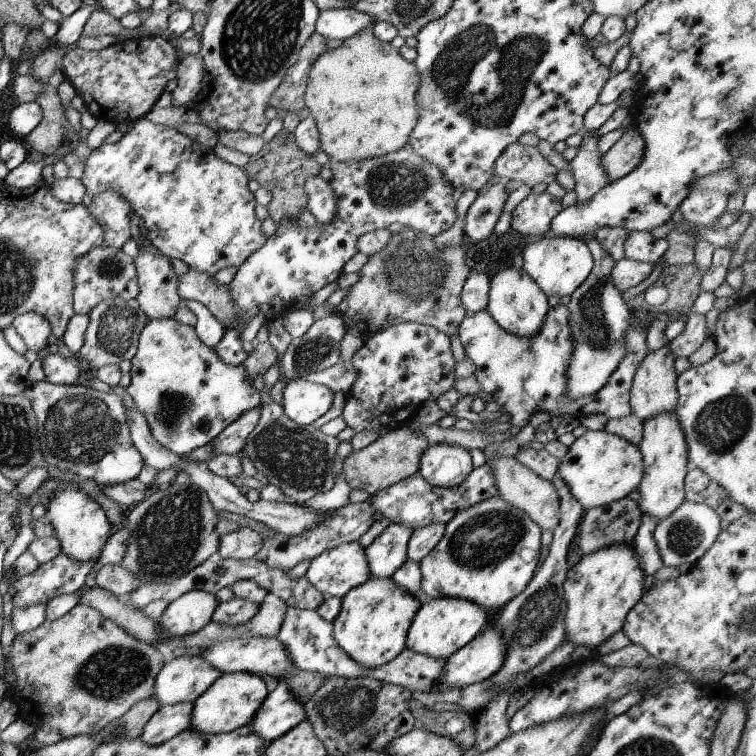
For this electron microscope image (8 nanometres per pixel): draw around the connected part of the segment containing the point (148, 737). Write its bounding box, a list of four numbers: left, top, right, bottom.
[139,702,193,745]

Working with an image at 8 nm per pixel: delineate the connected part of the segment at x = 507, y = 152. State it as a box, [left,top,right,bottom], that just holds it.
[492,141,557,188]

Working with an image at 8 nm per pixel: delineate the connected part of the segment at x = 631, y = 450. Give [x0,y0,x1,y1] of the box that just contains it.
[556,431,643,511]

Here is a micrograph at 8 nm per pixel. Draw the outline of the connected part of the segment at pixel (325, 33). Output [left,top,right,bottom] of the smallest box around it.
[314,9,375,40]

